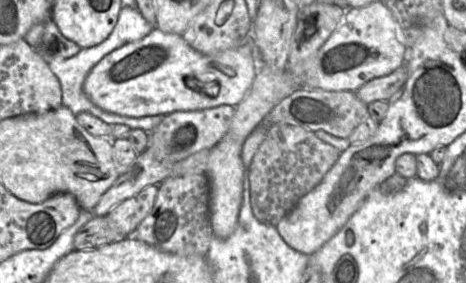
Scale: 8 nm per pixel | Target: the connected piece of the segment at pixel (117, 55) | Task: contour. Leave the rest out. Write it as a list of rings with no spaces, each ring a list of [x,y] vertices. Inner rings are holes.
[[[155,27],[143,39],[128,43],[100,60],[87,75],[83,90],[102,110],[132,118],[204,110],[220,105],[236,107],[246,97],[264,64],[250,39],[235,48],[207,56],[194,50],[182,35],[167,34]],[[224,67],[232,68],[235,75],[226,75]],[[203,82],[216,82],[218,95],[209,97],[200,92],[198,88]]]

